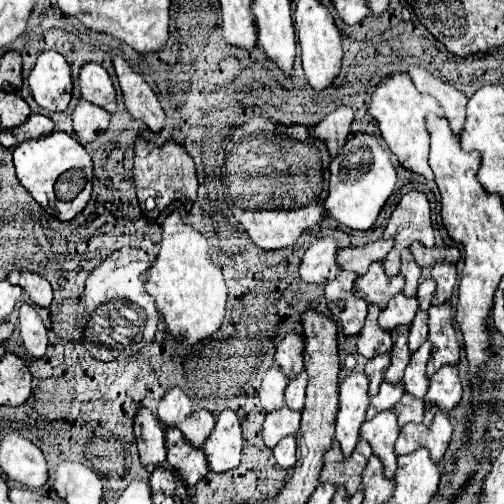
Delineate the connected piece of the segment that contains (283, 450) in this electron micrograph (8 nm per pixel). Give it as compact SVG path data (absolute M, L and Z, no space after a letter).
M286 436L284 440L280 440L280 444L276 444L272 452L280 468L288 470L296 464L296 440L292 436Z

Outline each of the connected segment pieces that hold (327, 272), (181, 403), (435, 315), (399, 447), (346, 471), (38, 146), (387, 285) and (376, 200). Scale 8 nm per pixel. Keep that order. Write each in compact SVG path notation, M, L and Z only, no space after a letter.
M332 236L316 238L306 250L300 264L302 280L310 284L324 284L332 280L340 272L340 266L336 262L336 252L338 252L336 238Z
M176 386L164 392L158 404L158 418L164 426L178 428L192 446L202 446L214 428L214 414Z
M450 302L430 306L428 314L430 314L430 318L428 318L428 328L430 328L428 340L432 342L432 354L428 360L428 372L426 374L432 376L444 364L458 364L460 340L458 340L456 328L454 328Z
M436 412L430 426L426 424L406 424L396 440L396 454L410 454L418 448L428 448L432 460L440 460L450 444L452 424L446 412Z
M360 440L356 450L346 458L340 450L340 444L332 442L332 448L324 454L324 466L320 472L320 482L332 482L336 486L344 486L346 492L352 496L362 484L360 476L364 470L364 464L370 458L370 444L366 440Z
M52 132L48 136L42 136L42 138L34 138L34 140L26 140L22 142L20 146L14 148L14 166L16 166L16 176L20 180L20 184L32 194L32 198L42 206L46 208L48 214L60 218L60 220L70 220L74 218L84 206L86 206L86 198L76 198L72 202L62 202L56 198L54 194L54 182L56 178L70 170L70 168L80 168L84 170L86 178L90 180L92 178L92 160L90 160L90 154L86 152L86 148L76 140L72 138L70 134L66 132Z
M376 262L368 268L364 276L356 278L356 292L362 296L368 304L378 304L380 308L386 308L388 300L404 288L404 276L388 276L382 262Z
M368 132L352 134L344 144L342 152L330 162L328 198L324 202L324 208L340 224L358 230L368 230L376 222L390 194L394 192L394 186L396 186L396 170L380 138Z

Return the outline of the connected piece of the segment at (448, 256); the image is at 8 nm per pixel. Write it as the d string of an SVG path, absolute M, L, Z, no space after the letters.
M412 242L410 252L414 254L418 266L422 266L422 268L426 268L426 266L430 268L438 260L450 260L450 262L456 264L458 258L460 258L460 250L456 246L432 246L432 248L426 248L422 242Z

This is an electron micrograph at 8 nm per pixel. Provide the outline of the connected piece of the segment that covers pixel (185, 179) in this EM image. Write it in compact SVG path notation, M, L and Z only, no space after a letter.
M138 136L134 148L134 184L136 184L140 208L148 218L156 218L174 200L180 200L182 204L188 206L186 210L190 210L190 206L196 200L198 178L196 178L194 162L190 154L184 150L184 146L180 146L172 138L166 140L162 146L156 146L148 142L144 136Z

